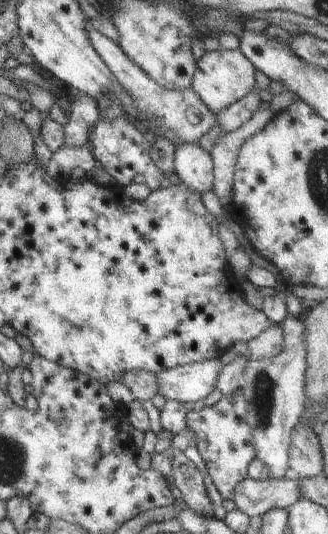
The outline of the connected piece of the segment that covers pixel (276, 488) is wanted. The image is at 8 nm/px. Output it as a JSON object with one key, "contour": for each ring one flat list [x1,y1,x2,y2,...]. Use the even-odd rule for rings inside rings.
{"contour":[[247,477,233,493,233,502,248,517,263,516,271,509,288,509,302,498,299,477,259,480]]}

